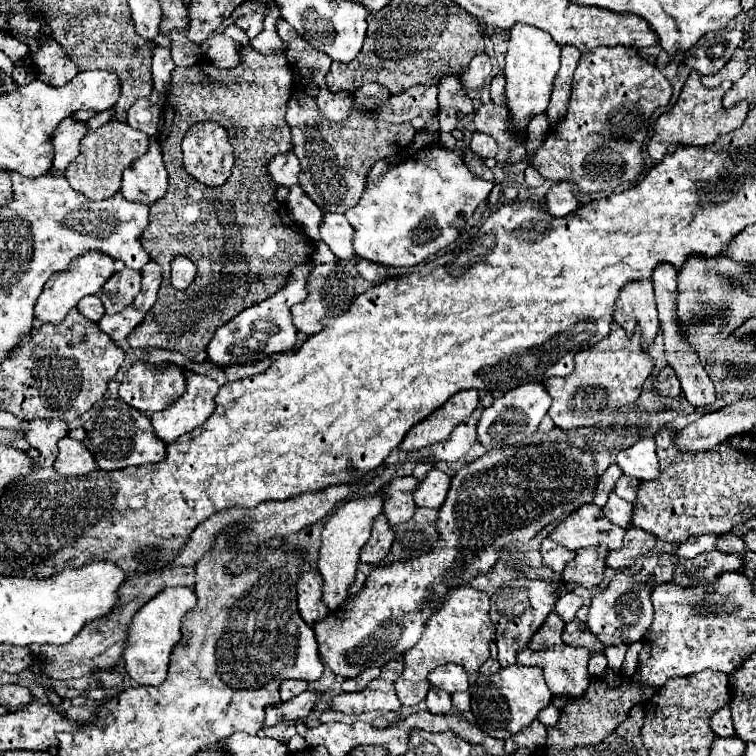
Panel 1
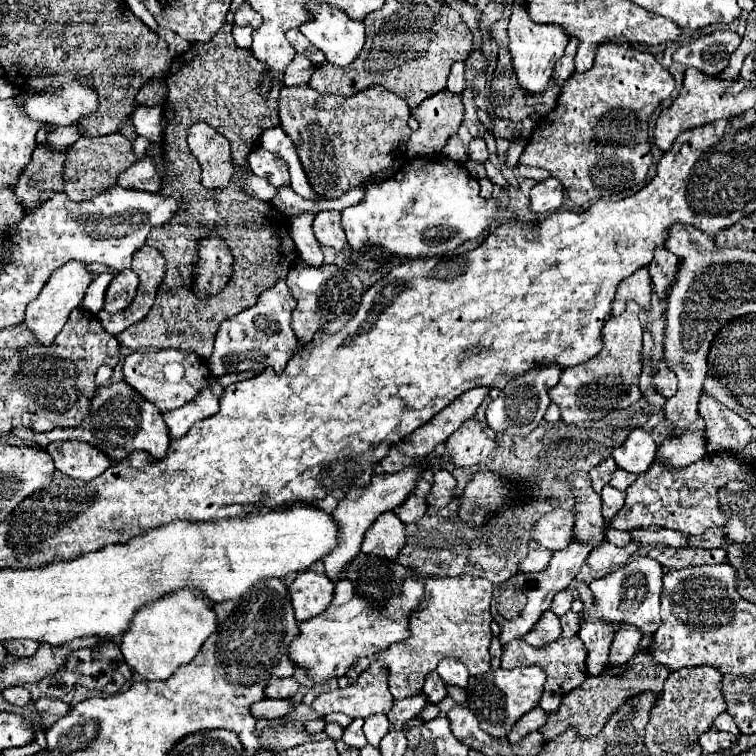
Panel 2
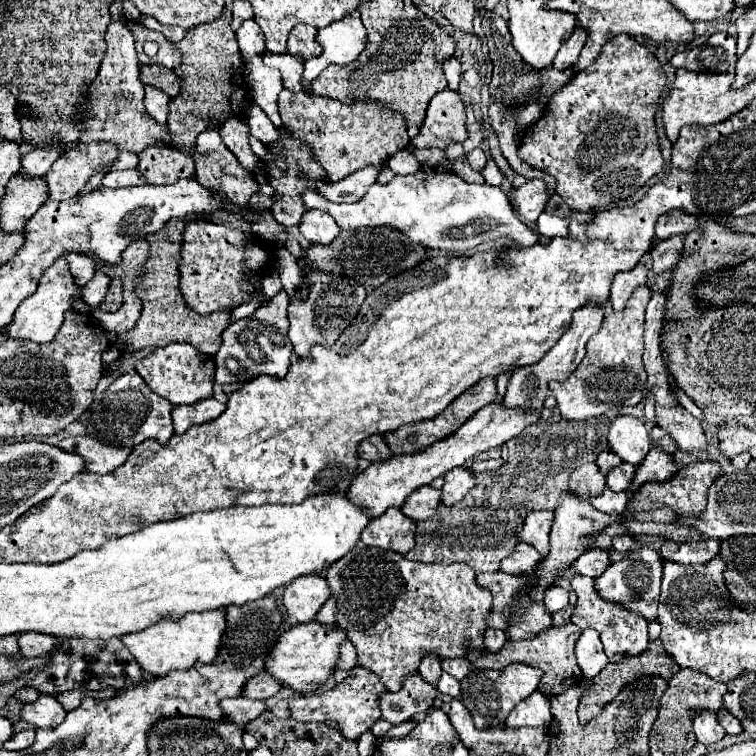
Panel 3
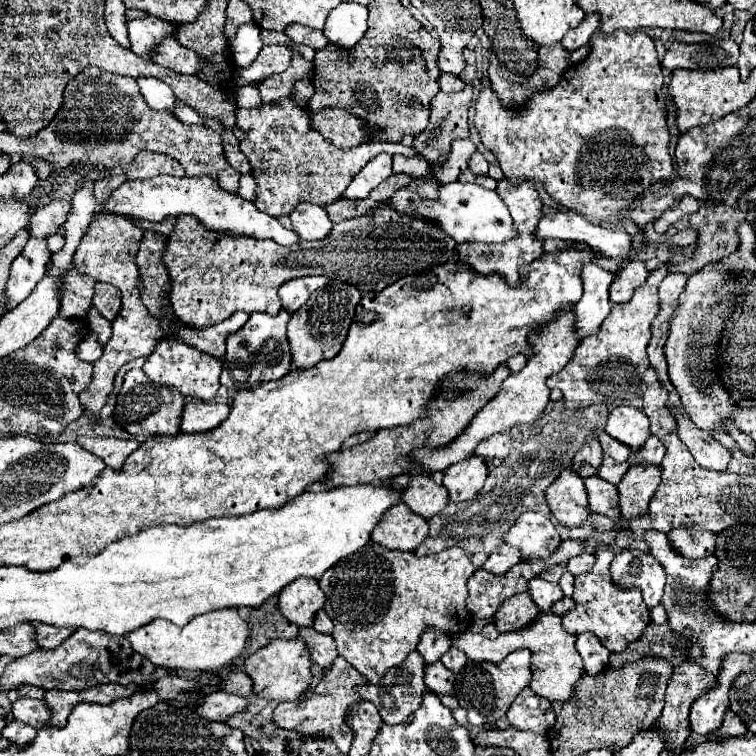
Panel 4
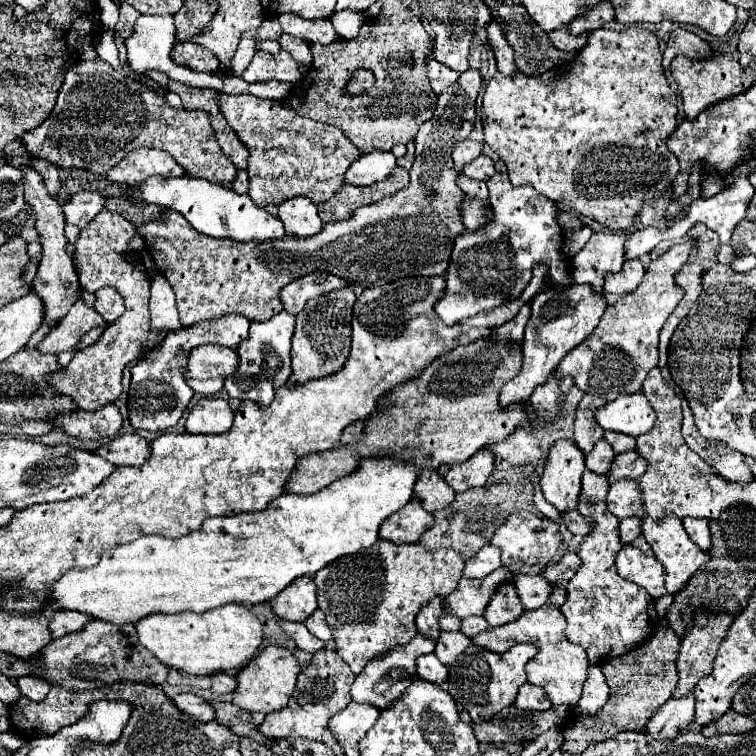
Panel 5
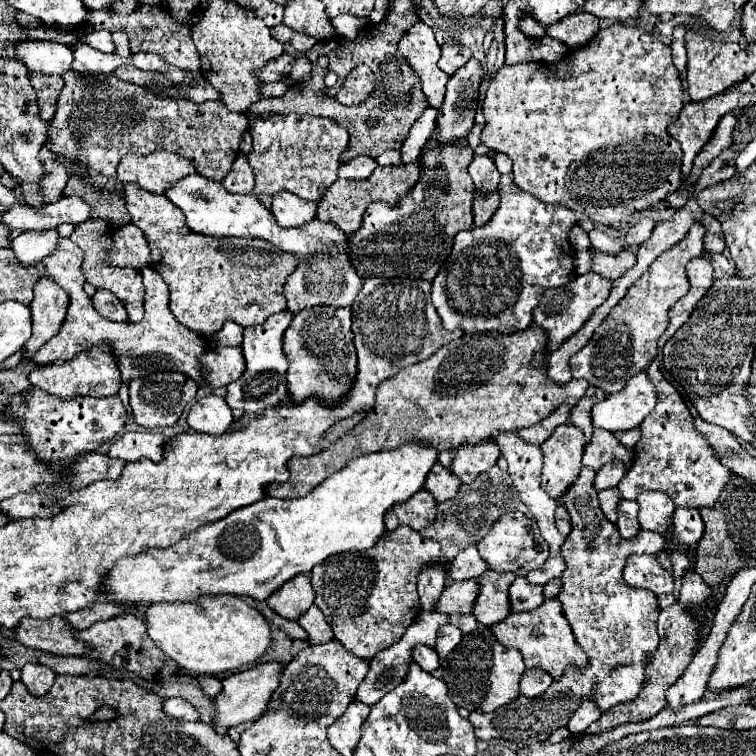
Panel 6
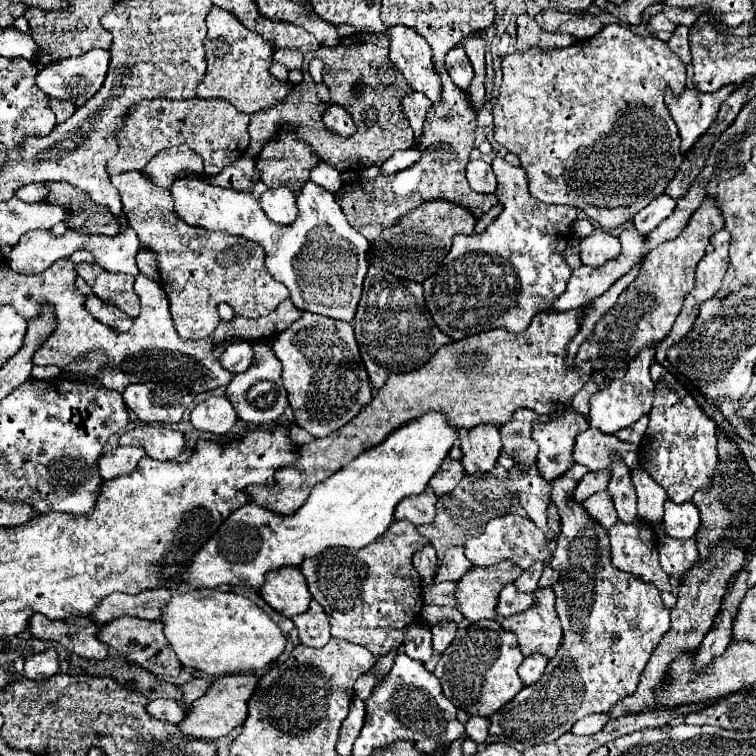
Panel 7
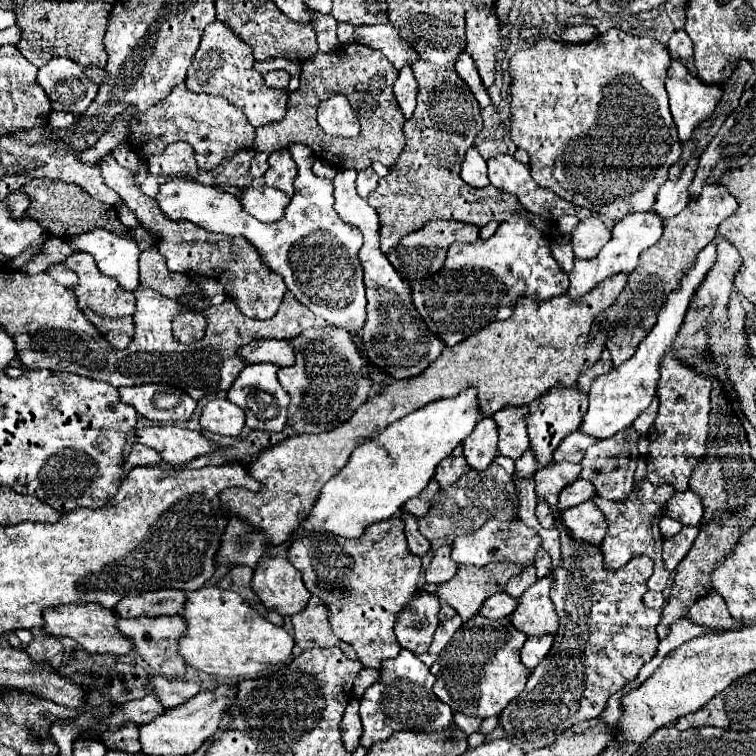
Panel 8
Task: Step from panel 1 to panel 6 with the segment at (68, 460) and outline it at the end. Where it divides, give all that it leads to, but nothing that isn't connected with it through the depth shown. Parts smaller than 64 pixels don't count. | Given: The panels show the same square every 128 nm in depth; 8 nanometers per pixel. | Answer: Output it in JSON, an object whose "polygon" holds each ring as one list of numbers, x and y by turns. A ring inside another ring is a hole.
{"polygon":[[126,432,116,442,112,442,106,454,124,462,136,462,140,458,150,458,158,462,164,456,164,444,166,440,158,432]]}

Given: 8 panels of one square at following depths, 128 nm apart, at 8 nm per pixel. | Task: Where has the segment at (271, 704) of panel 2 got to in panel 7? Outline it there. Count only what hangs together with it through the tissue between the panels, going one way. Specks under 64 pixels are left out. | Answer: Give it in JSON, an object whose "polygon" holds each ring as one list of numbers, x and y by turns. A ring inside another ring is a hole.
{"polygon":[[152,700,148,704,148,714,158,718,158,720,164,720,164,722,172,722,172,724,178,724,186,718,186,712,184,708,180,708,180,704,176,700]]}

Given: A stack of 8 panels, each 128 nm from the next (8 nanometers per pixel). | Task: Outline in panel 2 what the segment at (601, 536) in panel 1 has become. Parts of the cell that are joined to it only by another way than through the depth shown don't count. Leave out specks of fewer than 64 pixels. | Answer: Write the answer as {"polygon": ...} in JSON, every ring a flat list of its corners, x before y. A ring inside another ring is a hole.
{"polygon":[[558,508,536,522,536,526,532,528,532,538,550,550,562,550,572,542,574,522,576,512],[608,528,608,530,606,530,606,540,608,540,610,544,614,544,614,546,626,546,626,544,632,540,632,536,630,536,630,532]]}

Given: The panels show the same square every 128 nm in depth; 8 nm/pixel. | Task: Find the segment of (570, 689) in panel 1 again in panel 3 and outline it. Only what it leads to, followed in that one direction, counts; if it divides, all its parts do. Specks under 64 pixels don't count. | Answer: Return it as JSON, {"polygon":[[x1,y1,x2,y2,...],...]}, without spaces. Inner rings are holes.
{"polygon":[[568,622,566,626,558,628,558,626,552,626,548,628,546,632,530,638,530,640,522,640,522,642,514,642,514,640,506,640,504,648,496,654,492,652,478,652,478,650,470,650,468,652,468,660,476,666,476,668,492,668,492,670,502,670,506,668,508,664,514,664,514,662,522,662,522,664,528,664,528,666,534,666,534,668,540,668,544,672,542,680,540,680,540,686,538,690,546,696,556,696,560,694,562,690,570,688,570,684,578,684,582,680,582,670,578,668,576,664,576,656,574,656,574,646,580,638,582,630,578,626,574,626,572,622]]}

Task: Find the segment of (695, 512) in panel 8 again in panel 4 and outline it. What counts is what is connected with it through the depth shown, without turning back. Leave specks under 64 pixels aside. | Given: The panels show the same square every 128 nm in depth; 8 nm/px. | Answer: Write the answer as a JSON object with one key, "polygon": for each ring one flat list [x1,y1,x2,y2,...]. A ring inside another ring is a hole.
{"polygon":[[676,528,674,532,668,534,668,540,670,540,670,546,676,548,676,552,682,552,682,556,690,560,706,558,716,550,716,536,706,530]]}

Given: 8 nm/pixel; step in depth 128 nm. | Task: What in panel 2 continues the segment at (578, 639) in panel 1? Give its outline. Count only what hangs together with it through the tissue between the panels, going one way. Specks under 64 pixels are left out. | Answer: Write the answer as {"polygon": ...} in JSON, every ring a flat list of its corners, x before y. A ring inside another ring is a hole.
{"polygon":[[570,610,570,612,568,612,566,616,562,616,560,620,562,620,562,636,572,638,572,636,578,634,578,630,580,630,580,614,576,614,576,612]]}

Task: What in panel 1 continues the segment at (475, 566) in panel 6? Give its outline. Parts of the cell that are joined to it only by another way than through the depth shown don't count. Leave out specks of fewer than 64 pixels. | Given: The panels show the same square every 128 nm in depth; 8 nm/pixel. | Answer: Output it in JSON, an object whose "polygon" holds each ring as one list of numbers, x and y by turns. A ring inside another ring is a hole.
{"polygon":[[546,538,546,542,542,544,542,558,546,566,550,566,554,572,560,574,566,568,566,564,576,558,576,552,562,548,562,544,554,544,554,540]]}

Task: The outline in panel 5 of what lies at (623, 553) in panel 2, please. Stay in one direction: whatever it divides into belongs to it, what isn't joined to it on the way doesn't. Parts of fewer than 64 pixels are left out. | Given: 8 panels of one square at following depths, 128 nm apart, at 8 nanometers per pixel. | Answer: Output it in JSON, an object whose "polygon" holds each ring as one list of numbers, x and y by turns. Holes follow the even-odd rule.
{"polygon":[[568,552,566,556,562,556,560,558,560,562,558,564,554,564,554,566,548,566,544,572,542,572,542,576,550,582,550,584,554,584,554,582,568,582,572,576,574,576,574,572,580,568,580,556,576,554,576,552]]}

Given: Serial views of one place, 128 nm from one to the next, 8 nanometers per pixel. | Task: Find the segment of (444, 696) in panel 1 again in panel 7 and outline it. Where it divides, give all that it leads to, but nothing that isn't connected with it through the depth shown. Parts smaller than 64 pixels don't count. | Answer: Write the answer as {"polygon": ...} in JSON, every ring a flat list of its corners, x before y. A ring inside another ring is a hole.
{"polygon":[[426,546,414,554,414,568,416,568,422,584,426,584,426,586,434,584,432,580,434,580,434,572,438,570,438,558,436,558,436,552,432,546]]}

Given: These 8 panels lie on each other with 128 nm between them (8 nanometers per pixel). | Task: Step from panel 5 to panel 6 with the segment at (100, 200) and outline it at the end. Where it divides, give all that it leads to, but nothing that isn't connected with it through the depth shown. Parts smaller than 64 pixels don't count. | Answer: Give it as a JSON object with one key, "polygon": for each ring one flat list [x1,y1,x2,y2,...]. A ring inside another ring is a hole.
{"polygon":[[64,196,38,210,20,202,2,216,2,222,8,224,10,230,50,230,64,222,78,226,86,220,90,220,90,206,78,196]]}

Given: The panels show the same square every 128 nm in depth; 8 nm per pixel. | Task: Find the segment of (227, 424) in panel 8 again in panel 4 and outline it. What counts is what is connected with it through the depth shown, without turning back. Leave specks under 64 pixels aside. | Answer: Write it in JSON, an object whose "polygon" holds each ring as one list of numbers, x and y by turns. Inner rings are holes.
{"polygon":[[188,402,180,414,180,430,186,434,206,432,222,424,230,412,228,404,212,404,212,402]]}

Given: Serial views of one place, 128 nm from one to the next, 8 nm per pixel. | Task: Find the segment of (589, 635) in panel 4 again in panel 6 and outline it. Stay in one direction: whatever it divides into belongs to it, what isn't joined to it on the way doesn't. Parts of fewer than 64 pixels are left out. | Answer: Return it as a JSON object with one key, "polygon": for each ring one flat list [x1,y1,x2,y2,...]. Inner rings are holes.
{"polygon":[[582,700,582,704,576,708,576,712,570,718,570,722,566,724,566,728,570,730,570,734,580,734,580,732,584,732,584,728,590,726,590,722,596,722,600,718,600,714,602,714,602,710,592,700]]}

